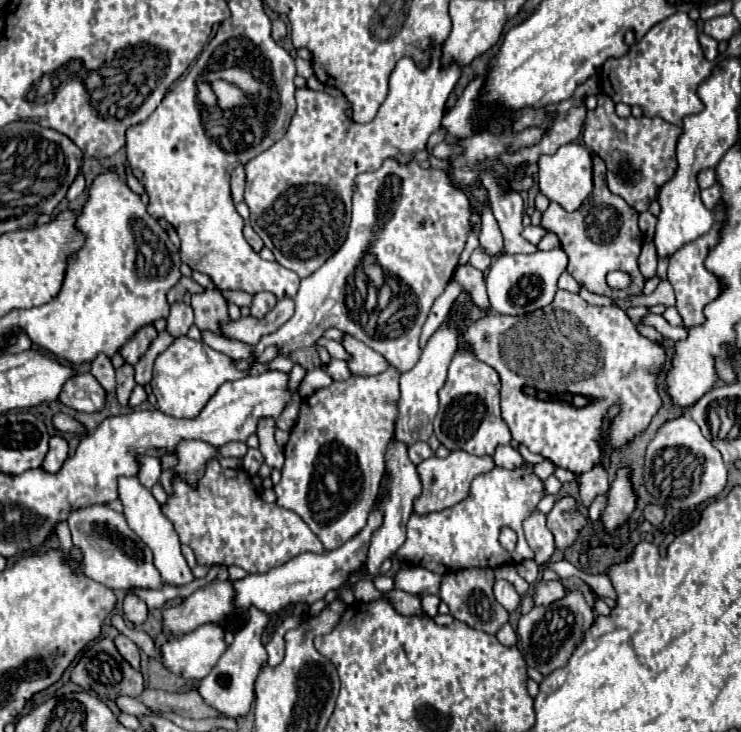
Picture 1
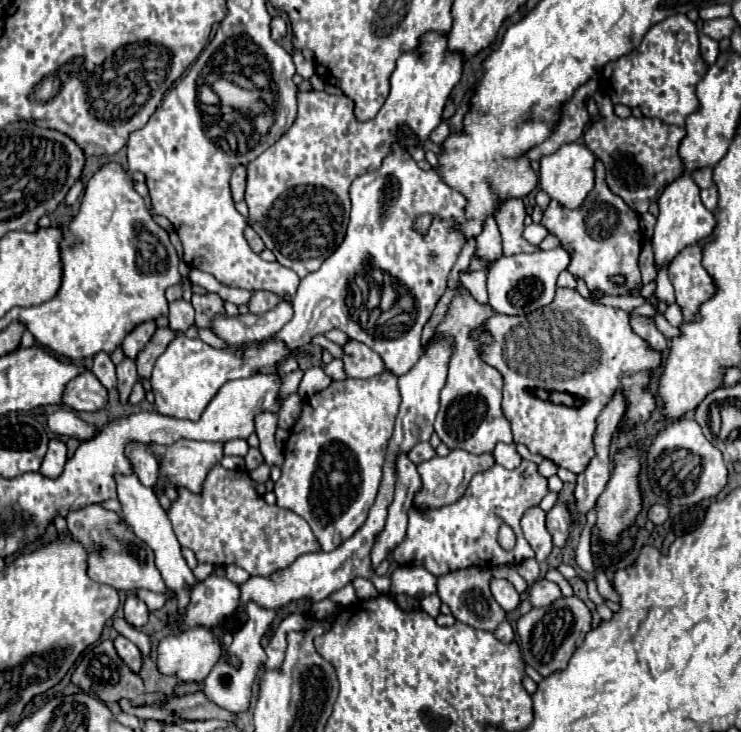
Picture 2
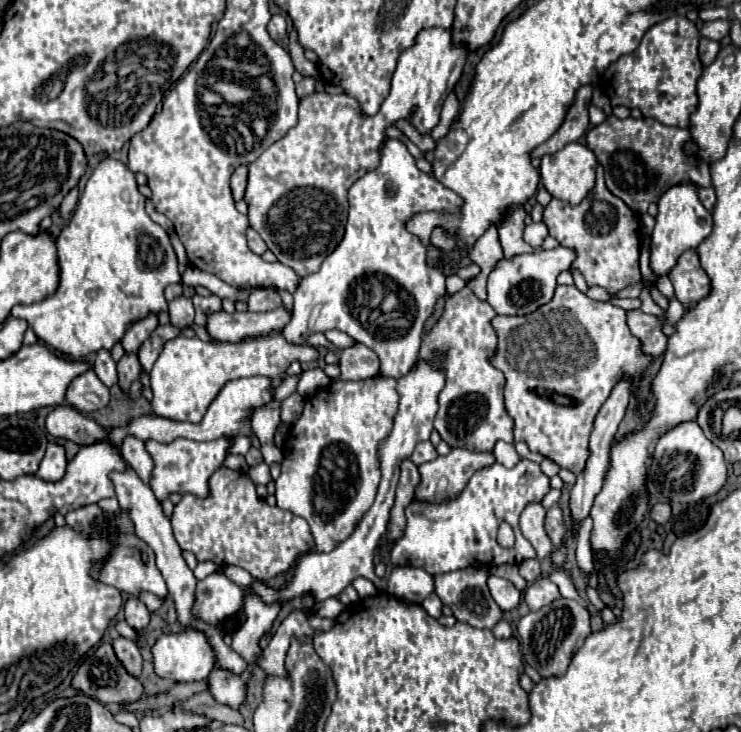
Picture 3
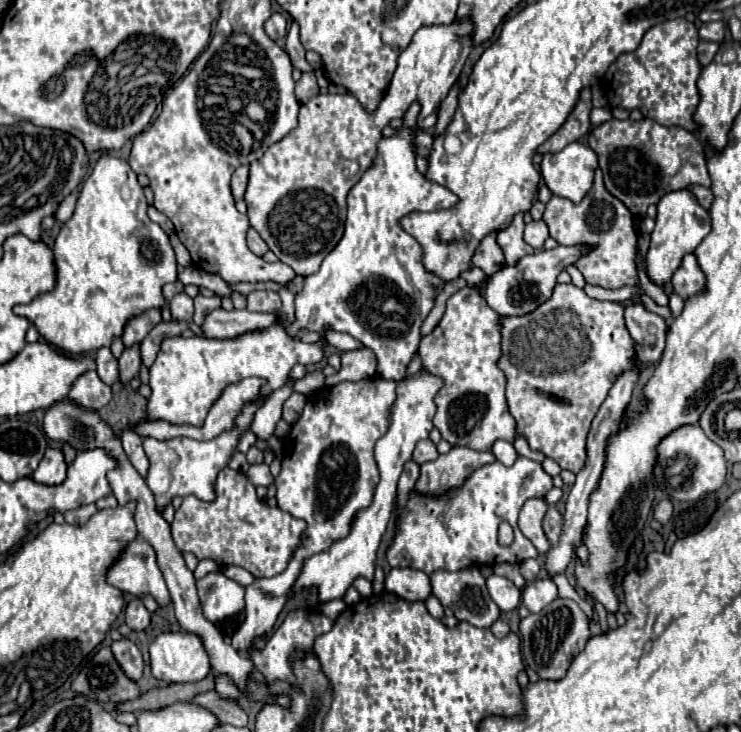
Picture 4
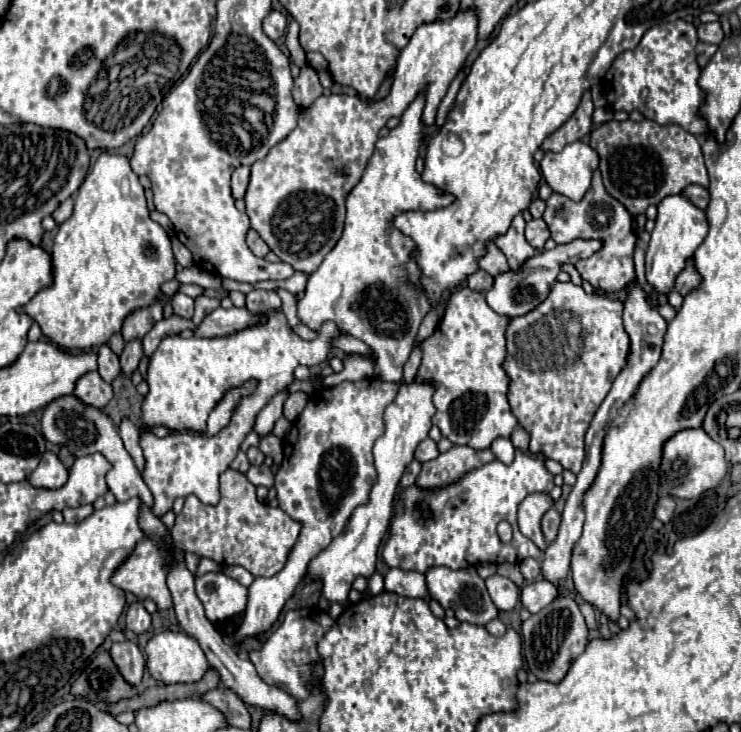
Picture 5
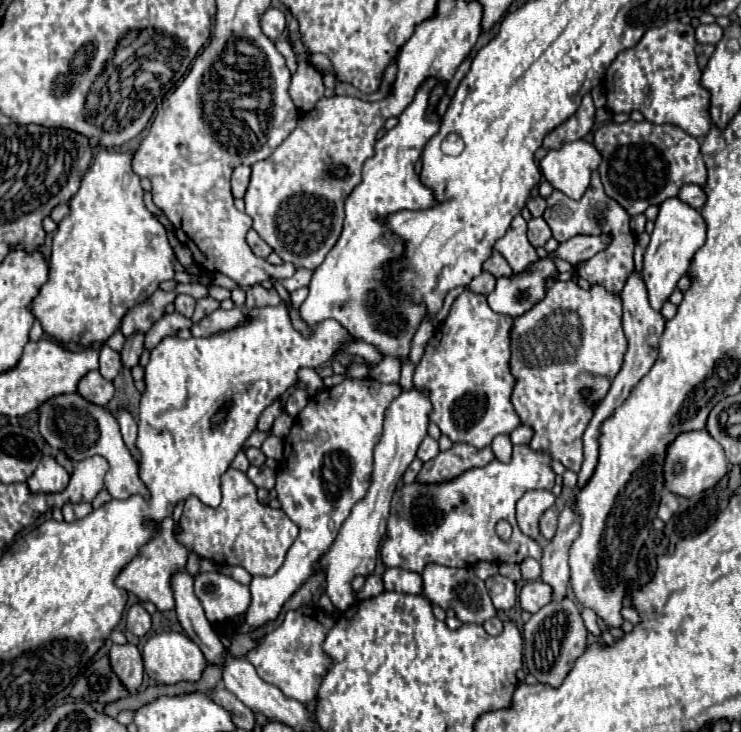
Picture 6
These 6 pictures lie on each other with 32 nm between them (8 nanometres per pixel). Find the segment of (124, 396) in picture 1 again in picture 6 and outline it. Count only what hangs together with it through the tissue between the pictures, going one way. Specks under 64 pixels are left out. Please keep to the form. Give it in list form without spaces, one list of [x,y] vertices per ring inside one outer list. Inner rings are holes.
[[[134,334],[134,336],[130,336],[128,340],[126,340],[126,344],[124,344],[124,348],[122,348],[122,352],[120,352],[120,356],[122,356],[122,366],[124,368],[128,368],[128,370],[132,370],[138,362],[140,362],[140,356],[142,356],[142,352],[144,352],[144,336],[142,334]]]

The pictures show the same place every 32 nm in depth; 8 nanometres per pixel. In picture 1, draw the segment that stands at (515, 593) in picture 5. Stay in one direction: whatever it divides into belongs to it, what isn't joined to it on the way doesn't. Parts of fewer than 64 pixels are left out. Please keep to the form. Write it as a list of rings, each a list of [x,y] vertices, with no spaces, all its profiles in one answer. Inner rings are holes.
[[[496,580],[494,596],[508,612],[514,612],[520,606],[520,594],[516,592],[516,588],[508,580]]]

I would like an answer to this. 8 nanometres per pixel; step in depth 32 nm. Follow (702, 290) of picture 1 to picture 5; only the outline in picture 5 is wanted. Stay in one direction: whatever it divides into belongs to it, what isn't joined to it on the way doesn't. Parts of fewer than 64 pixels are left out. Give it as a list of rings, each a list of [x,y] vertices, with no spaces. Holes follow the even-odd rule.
[[[688,258],[688,264],[684,266],[684,272],[680,272],[680,276],[676,276],[676,284],[674,290],[680,292],[682,296],[686,296],[688,292],[696,290],[700,286],[700,272],[696,272],[694,260]]]

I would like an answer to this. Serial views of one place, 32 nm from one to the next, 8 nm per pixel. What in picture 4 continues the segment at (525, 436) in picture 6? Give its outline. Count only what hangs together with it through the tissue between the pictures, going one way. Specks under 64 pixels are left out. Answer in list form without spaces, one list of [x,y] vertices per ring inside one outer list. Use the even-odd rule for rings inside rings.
[[[520,436],[514,440],[514,448],[516,448],[516,452],[520,454],[520,456],[524,456],[524,458],[530,458],[530,460],[538,460],[538,454],[536,452],[532,452],[530,448],[528,448],[528,442],[522,438],[520,440]]]

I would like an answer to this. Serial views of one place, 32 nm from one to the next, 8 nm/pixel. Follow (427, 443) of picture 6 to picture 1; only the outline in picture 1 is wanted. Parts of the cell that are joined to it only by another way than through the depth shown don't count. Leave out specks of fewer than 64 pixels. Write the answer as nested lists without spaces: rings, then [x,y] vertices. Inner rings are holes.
[[[416,442],[416,444],[412,444],[412,448],[408,448],[408,454],[410,454],[410,460],[414,464],[420,464],[422,460],[430,458],[434,452],[428,448],[426,442]]]

